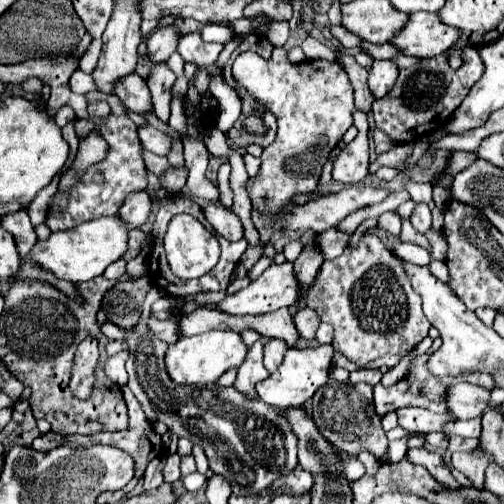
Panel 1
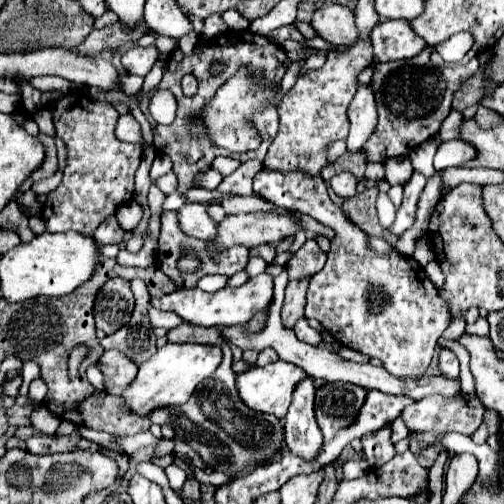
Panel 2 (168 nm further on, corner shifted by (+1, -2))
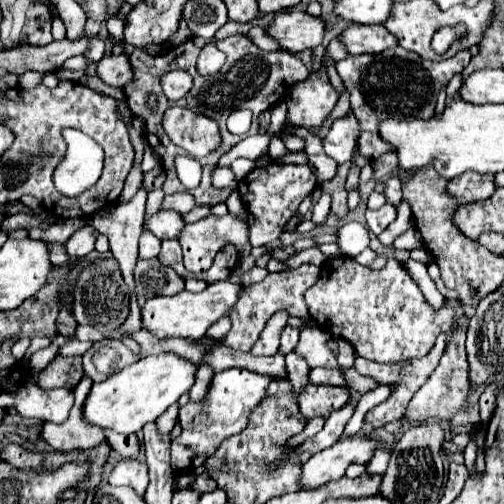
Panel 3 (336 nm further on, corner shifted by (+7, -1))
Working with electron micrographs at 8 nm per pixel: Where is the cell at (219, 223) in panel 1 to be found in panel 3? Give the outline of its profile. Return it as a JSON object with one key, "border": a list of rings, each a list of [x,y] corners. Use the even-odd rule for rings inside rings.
{"border":[[[175,210],[157,212],[155,216],[151,216],[149,220],[143,222],[143,228],[149,230],[151,234],[155,234],[159,240],[177,238],[177,232],[181,232],[183,226],[185,226],[185,222],[181,220],[181,214]]]}

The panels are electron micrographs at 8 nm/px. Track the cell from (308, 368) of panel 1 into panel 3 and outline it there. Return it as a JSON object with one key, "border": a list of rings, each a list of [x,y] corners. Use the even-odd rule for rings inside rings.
{"border":[[[241,368],[215,372],[205,398],[201,402],[189,402],[179,408],[181,434],[171,442],[171,468],[175,472],[191,468],[195,462],[209,458],[225,438],[241,432],[241,428],[245,428],[247,424],[249,412],[261,402],[261,396],[265,394],[269,380],[273,378]]]}

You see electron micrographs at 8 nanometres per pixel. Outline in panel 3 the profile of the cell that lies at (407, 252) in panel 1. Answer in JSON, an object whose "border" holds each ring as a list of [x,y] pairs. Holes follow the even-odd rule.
{"border":[[[349,222],[349,224],[343,224],[337,232],[339,236],[339,248],[343,250],[345,256],[357,256],[361,250],[365,250],[369,246],[369,232],[363,224],[359,222]]]}

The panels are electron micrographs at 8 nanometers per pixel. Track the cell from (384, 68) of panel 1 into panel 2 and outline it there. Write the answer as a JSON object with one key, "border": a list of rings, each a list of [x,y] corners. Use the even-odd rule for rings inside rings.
{"border":[[[361,85],[357,89],[355,101],[351,101],[349,109],[351,117],[351,129],[347,135],[347,149],[357,151],[365,145],[365,141],[371,135],[371,129],[375,129],[377,121],[377,103],[375,103],[375,91],[371,85]]]}

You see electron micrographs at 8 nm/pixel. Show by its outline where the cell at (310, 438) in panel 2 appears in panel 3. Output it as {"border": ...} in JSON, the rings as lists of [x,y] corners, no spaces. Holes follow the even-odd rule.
{"border":[[[289,352],[285,356],[285,362],[287,362],[287,378],[293,384],[293,390],[299,394],[301,388],[307,386],[309,366],[307,366],[307,362],[297,352]]]}

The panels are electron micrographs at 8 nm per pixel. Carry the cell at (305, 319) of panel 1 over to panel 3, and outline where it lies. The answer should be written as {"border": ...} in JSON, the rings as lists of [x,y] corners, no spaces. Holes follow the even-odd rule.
{"border":[[[285,326],[283,332],[281,332],[281,346],[279,346],[279,354],[289,354],[295,350],[297,346],[297,340],[299,340],[299,328],[291,328],[291,326]]]}

